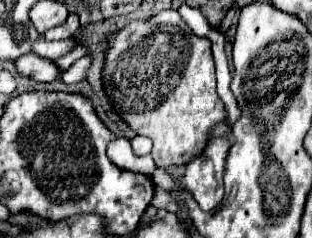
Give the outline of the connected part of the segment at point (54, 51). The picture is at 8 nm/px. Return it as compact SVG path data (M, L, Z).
M39 40L35 44L35 54L49 58L49 60L57 60L61 56L65 56L67 52L71 52L75 48L75 40L61 40L61 42L47 42L47 40Z

